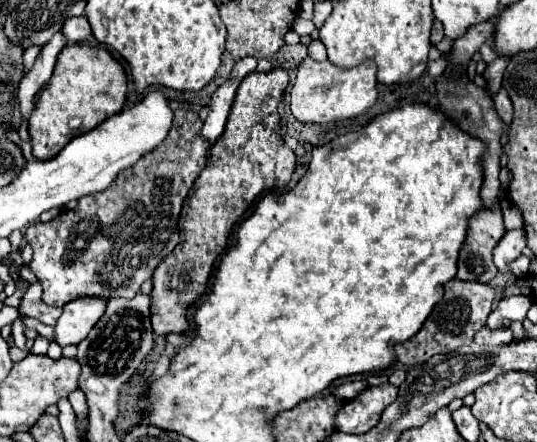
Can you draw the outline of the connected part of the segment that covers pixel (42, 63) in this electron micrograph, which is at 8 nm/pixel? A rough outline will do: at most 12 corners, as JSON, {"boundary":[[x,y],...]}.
{"boundary":[[59,31],[21,79],[19,105],[29,117],[39,89],[51,79],[67,45]]}

